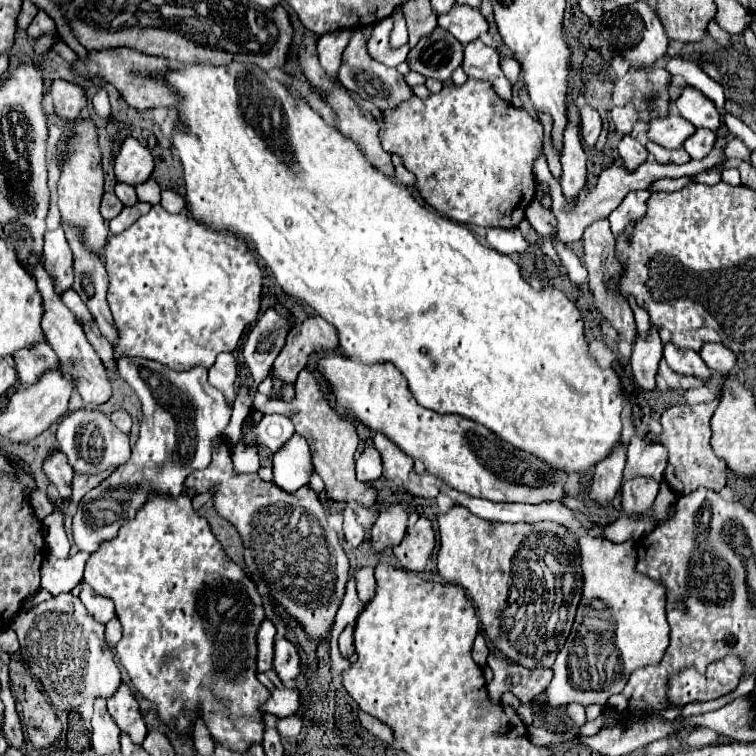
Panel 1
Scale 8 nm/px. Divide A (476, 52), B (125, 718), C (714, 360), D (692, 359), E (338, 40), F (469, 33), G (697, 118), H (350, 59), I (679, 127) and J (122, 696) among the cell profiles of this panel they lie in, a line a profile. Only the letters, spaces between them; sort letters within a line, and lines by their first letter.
A
B J
C
D
E
F
G
H
I

